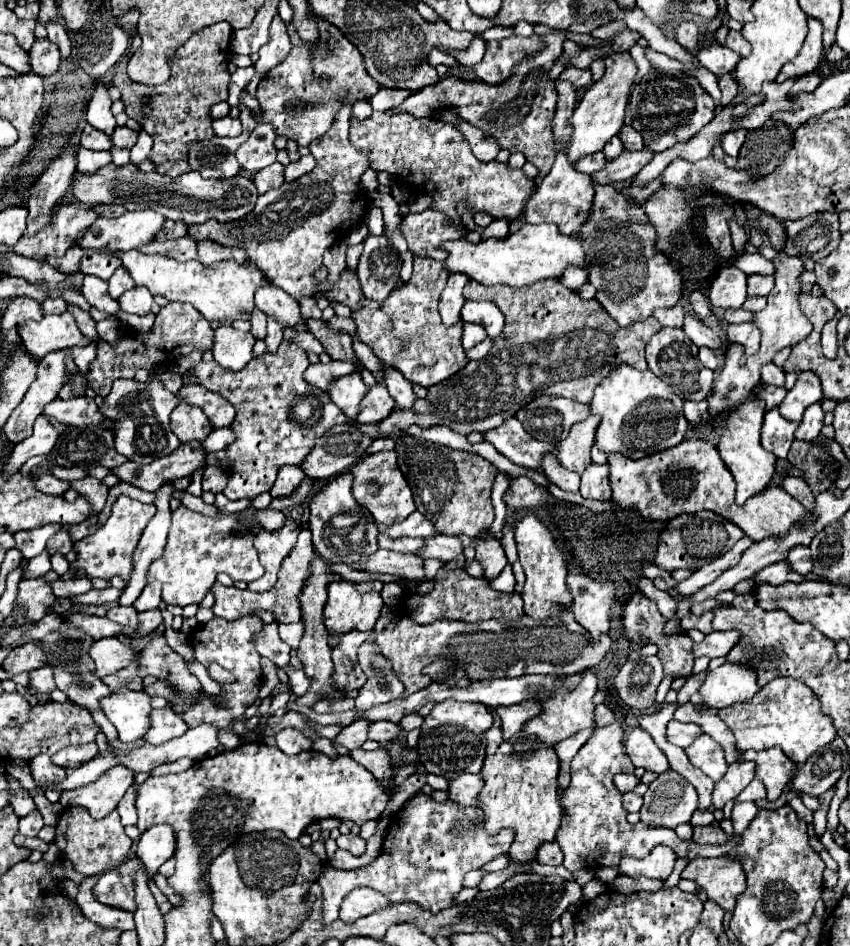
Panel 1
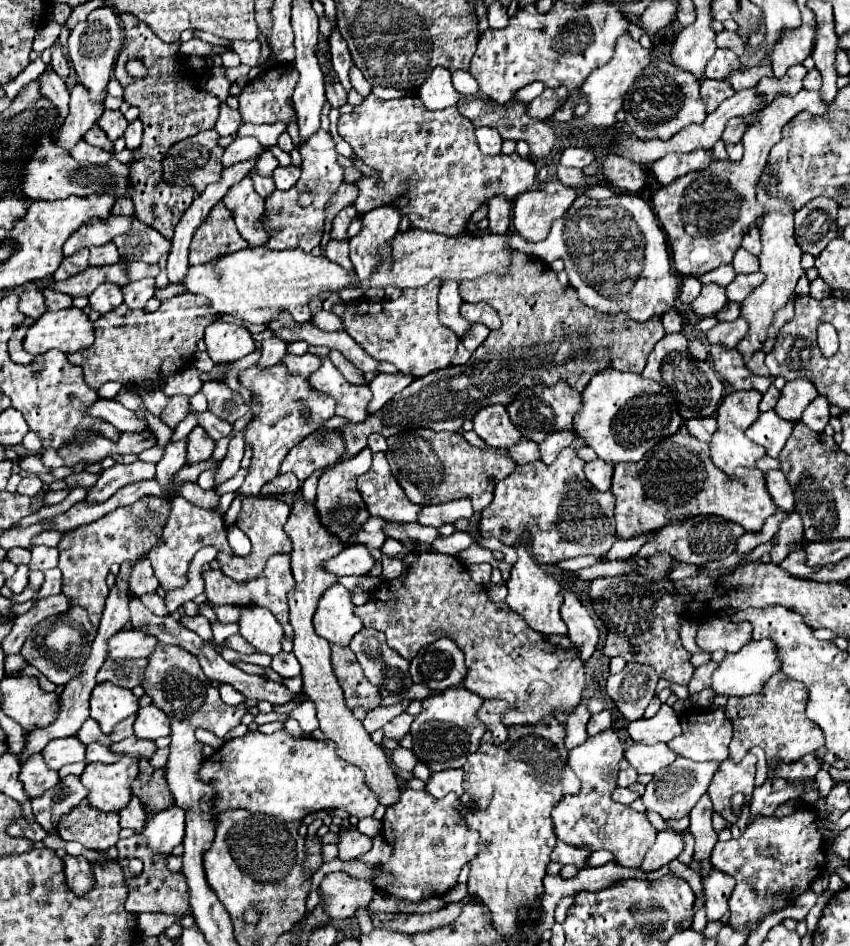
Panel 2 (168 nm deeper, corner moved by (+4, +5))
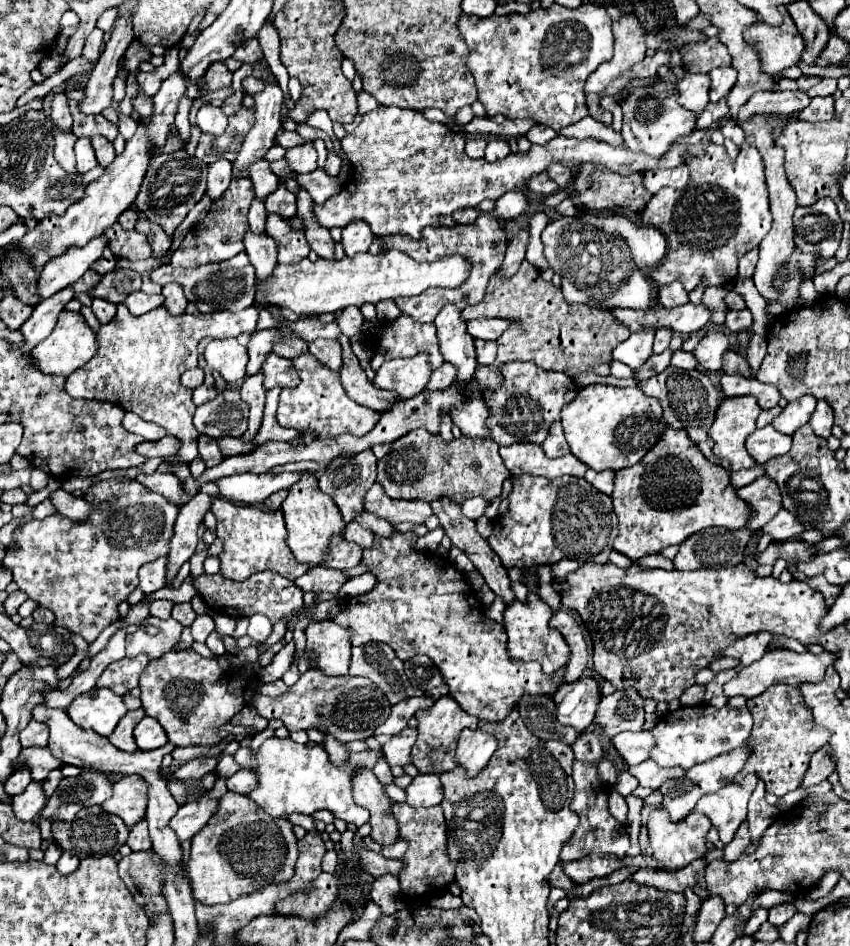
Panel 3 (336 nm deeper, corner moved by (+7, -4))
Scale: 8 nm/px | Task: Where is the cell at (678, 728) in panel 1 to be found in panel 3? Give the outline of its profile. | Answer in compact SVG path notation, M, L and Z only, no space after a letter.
M649 731L619 733L611 739L611 743L627 765L637 765L649 759L649 749L653 747L653 735Z

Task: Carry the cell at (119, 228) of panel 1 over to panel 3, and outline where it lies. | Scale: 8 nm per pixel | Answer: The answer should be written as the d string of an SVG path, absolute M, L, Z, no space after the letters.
M101 235L89 241L85 247L69 249L69 253L63 253L61 257L53 257L53 261L45 265L45 269L41 271L41 277L37 279L39 299L43 301L47 297L53 297L53 293L81 279L81 275L101 257L107 243L109 243L107 237Z

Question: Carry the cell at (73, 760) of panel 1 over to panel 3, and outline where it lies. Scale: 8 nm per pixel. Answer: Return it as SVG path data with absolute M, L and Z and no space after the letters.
M29 747L29 749L21 749L21 757L17 757L17 769L25 765L31 771L31 779L33 781L45 781L47 775L53 769L61 767L61 761L57 761L51 753L49 747L41 749L41 747Z

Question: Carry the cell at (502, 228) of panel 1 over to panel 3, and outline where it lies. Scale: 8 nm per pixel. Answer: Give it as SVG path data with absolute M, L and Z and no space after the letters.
M505 193L505 197L501 197L501 201L497 201L493 213L501 221L509 221L509 219L519 217L527 209L527 203L529 201L527 201L525 193Z

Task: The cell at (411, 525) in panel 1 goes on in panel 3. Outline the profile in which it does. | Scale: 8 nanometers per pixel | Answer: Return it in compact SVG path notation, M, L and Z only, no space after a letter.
M471 497L463 503L463 513L469 517L469 519L477 519L485 513L485 509L491 505L491 501L485 501L483 497Z

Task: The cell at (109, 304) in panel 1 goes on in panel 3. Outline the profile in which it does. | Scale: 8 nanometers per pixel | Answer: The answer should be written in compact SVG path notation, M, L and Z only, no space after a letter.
M93 297L91 309L93 309L93 313L95 313L95 317L99 319L101 325L109 323L113 319L113 315L117 313L117 309L115 309L115 305L111 301L101 301L99 297Z

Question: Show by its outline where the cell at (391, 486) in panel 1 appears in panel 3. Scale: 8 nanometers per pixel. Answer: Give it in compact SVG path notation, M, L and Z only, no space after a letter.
M375 483L365 495L365 511L379 515L381 519L389 521L391 525L411 521L411 523L425 523L429 515L433 515L431 505L427 501L405 501L405 499L391 499L381 491L381 485Z

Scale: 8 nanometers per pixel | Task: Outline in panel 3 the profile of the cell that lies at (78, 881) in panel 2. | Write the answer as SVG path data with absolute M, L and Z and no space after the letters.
M63 851L63 853L61 853L61 859L57 861L55 867L59 869L61 875L69 875L69 873L73 873L73 871L79 867L79 859L77 859L75 855L71 855L69 851Z

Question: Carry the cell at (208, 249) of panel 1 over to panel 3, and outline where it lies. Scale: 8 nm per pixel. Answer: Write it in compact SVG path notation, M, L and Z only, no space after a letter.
M249 177L233 179L229 189L225 191L225 195L211 205L211 211L207 213L205 223L201 223L199 227L191 229L185 235L179 249L171 257L171 265L173 267L199 267L205 263L219 263L219 261L231 259L237 253L241 253L245 249L243 237L245 237L245 229L247 229L247 211L249 211L249 205L253 199L255 199L255 193L253 193L253 185L251 185Z

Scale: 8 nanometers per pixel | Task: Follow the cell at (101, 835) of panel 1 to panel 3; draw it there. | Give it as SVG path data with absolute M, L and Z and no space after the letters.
M97 805L81 809L73 821L57 821L57 823L53 823L53 839L55 839L55 843L61 849L71 851L79 859L85 859L85 857L103 857L103 855L117 855L119 847L127 841L127 835L129 835L129 829L121 821L121 817L105 813Z

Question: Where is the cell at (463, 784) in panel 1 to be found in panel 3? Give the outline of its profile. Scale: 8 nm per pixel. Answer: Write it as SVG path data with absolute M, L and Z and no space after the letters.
M417 775L405 789L407 803L411 807L439 805L443 801L443 793L439 791L439 787L441 787L439 775Z

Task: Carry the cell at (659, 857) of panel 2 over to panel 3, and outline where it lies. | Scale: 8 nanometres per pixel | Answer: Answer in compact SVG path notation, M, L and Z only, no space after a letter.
M655 809L649 815L647 821L649 827L649 837L651 837L651 847L653 847L653 857L657 857L667 871L677 871L685 865L689 865L693 859L703 857L703 853L707 851L705 847L705 835L711 829L711 823L699 815L699 813L689 813L689 817L685 817L681 823L669 821L669 815L663 809Z

